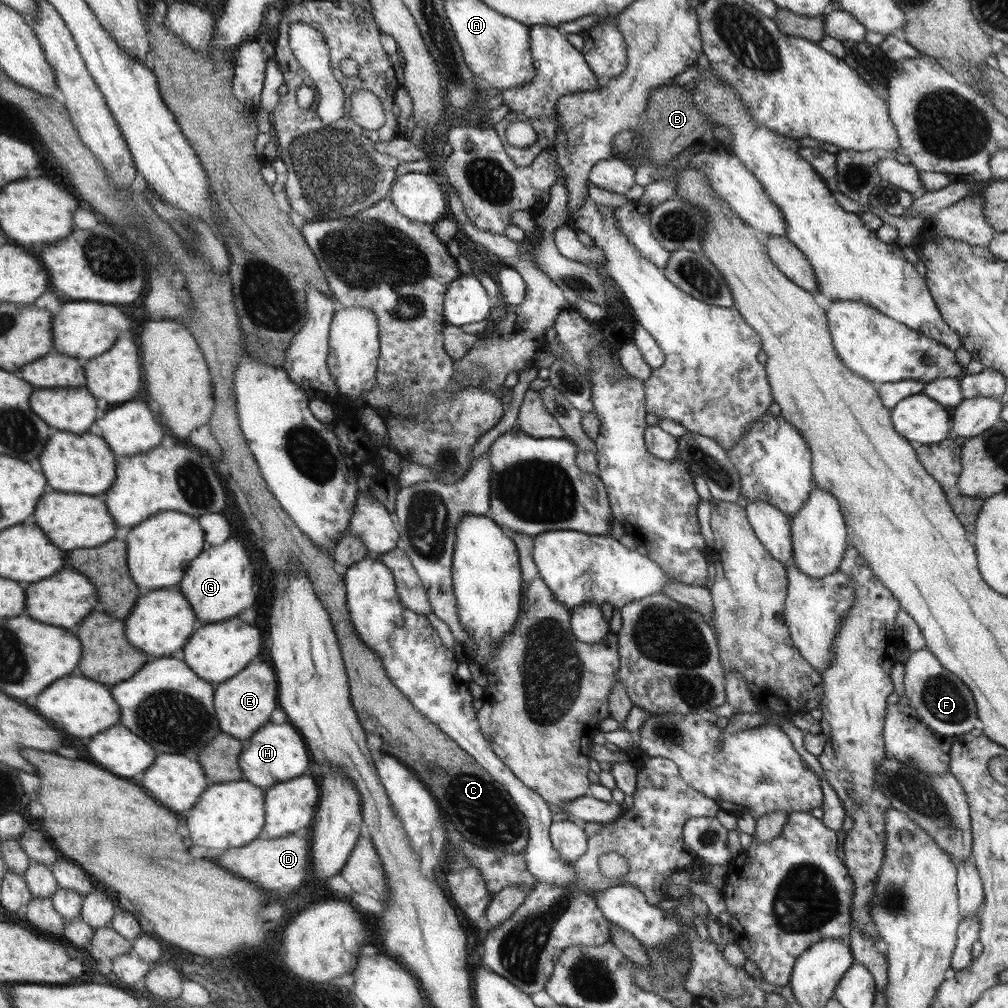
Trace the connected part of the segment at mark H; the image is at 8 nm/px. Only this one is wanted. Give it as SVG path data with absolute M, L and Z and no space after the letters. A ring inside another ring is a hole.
M288 720L282 724L268 722L245 743L239 754L239 767L245 780L267 790L277 783L302 776L310 766L310 755L306 739L292 723Z

